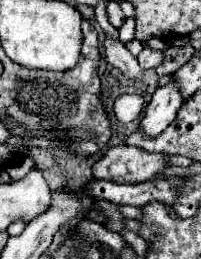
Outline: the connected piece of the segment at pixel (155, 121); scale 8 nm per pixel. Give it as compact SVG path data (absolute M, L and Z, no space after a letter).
M172 74L172 80L154 92L150 104L146 106L146 114L140 122L140 128L144 128L148 136L160 134L176 118L176 112L182 102L184 98L180 96L180 92L176 92L176 78Z

